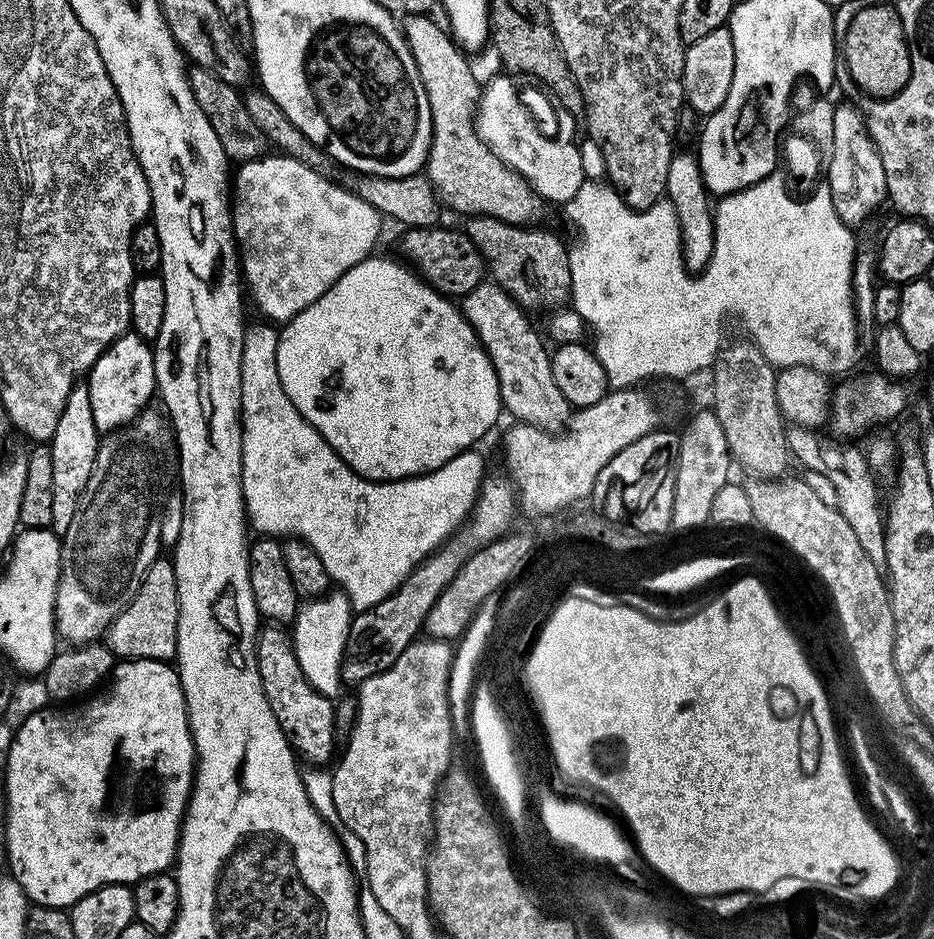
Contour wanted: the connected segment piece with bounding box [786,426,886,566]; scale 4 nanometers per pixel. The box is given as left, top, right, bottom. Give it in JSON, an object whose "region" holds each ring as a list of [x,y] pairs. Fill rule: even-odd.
{"region":[[[789,427],[786,431],[788,451],[796,456],[805,465],[807,471],[823,474],[838,493],[838,502],[835,508],[840,511],[842,518],[854,529],[854,535],[858,537],[858,543],[866,554],[870,554],[870,562],[883,566],[886,562],[886,538],[884,529],[886,520],[882,513],[882,500],[876,490],[877,477],[870,470],[868,459],[863,451],[855,448],[852,442],[837,442],[814,428]]]}

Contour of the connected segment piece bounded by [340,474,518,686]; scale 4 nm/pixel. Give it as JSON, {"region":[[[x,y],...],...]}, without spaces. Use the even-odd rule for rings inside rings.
{"region":[[[485,475],[480,482],[476,505],[469,512],[468,519],[408,575],[408,580],[402,582],[394,594],[378,602],[378,606],[365,608],[353,615],[344,661],[340,667],[341,681],[345,685],[359,686],[366,682],[366,678],[394,666],[394,662],[398,662],[398,654],[402,654],[402,650],[406,650],[406,646],[410,646],[421,635],[430,610],[434,610],[434,602],[438,602],[442,590],[450,586],[454,574],[458,574],[460,567],[482,545],[492,544],[505,535],[513,527],[511,524],[516,512],[518,516],[518,493],[511,479],[507,475]]]}

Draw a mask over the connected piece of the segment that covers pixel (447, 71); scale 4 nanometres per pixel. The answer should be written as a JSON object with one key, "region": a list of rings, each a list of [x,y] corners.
{"region":[[[431,15],[406,16],[402,20],[404,41],[410,46],[412,56],[418,66],[420,81],[424,83],[426,98],[430,102],[430,114],[432,115],[432,146],[428,151],[426,175],[437,197],[445,205],[449,204],[456,212],[464,212],[469,216],[490,216],[498,218],[502,222],[511,224],[523,224],[532,226],[537,223],[540,211],[546,208],[545,201],[518,174],[509,164],[504,164],[502,158],[492,153],[492,149],[486,146],[486,142],[476,132],[476,110],[480,106],[481,81],[476,81],[472,68],[468,65],[469,57],[465,55],[459,44],[446,31],[443,23],[435,24]]]}

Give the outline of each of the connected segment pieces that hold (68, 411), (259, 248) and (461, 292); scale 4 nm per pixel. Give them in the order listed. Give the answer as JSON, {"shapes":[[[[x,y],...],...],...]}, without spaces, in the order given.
{"shapes":[[[[77,382],[70,390],[70,398],[66,398],[66,406],[62,406],[62,418],[58,418],[58,426],[50,441],[53,458],[51,529],[57,534],[68,529],[74,510],[78,510],[78,498],[82,498],[82,490],[86,490],[86,482],[90,482],[90,470],[94,470],[94,458],[101,439],[102,433],[96,429],[94,422],[94,410],[90,410],[87,383]]],[[[265,154],[259,160],[246,160],[239,165],[240,168],[234,172],[234,195],[230,200],[232,210],[232,233],[236,235],[236,246],[238,249],[238,263],[242,269],[242,280],[252,291],[252,300],[260,307],[261,317],[267,318],[269,321],[287,322],[293,320],[299,312],[306,310],[306,306],[310,306],[314,302],[318,302],[318,298],[322,298],[322,294],[326,294],[326,290],[330,290],[330,286],[334,286],[334,282],[338,282],[338,278],[342,278],[342,274],[346,274],[354,266],[358,266],[373,255],[376,239],[380,236],[380,223],[382,217],[378,210],[374,210],[374,206],[370,206],[370,202],[366,202],[363,198],[356,195],[355,192],[347,187],[339,188],[336,184],[331,184],[326,177],[317,169],[306,166],[302,162],[298,162],[294,158],[283,154]]],[[[408,228],[400,240],[399,255],[418,273],[425,284],[435,292],[449,298],[462,298],[475,292],[476,287],[486,280],[486,265],[483,254],[474,246],[467,231],[456,228]]]]}

